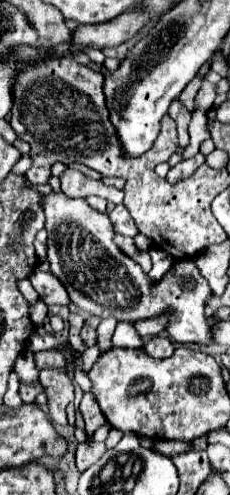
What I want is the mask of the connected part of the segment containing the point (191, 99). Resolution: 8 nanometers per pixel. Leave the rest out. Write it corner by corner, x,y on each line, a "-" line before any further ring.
197,75
197,77
183,89
183,93
179,95
179,101
181,101
189,111
195,111
195,95
197,95
199,87
201,87
201,77

